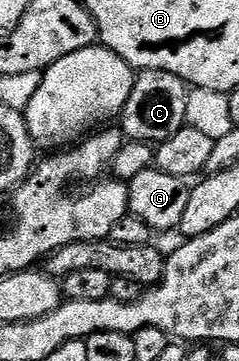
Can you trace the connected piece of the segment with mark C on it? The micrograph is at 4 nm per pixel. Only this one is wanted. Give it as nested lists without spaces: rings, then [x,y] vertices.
[[[143,70],[133,79],[131,94],[119,115],[119,129],[130,142],[160,144],[184,128],[190,87],[179,76],[162,70]]]

